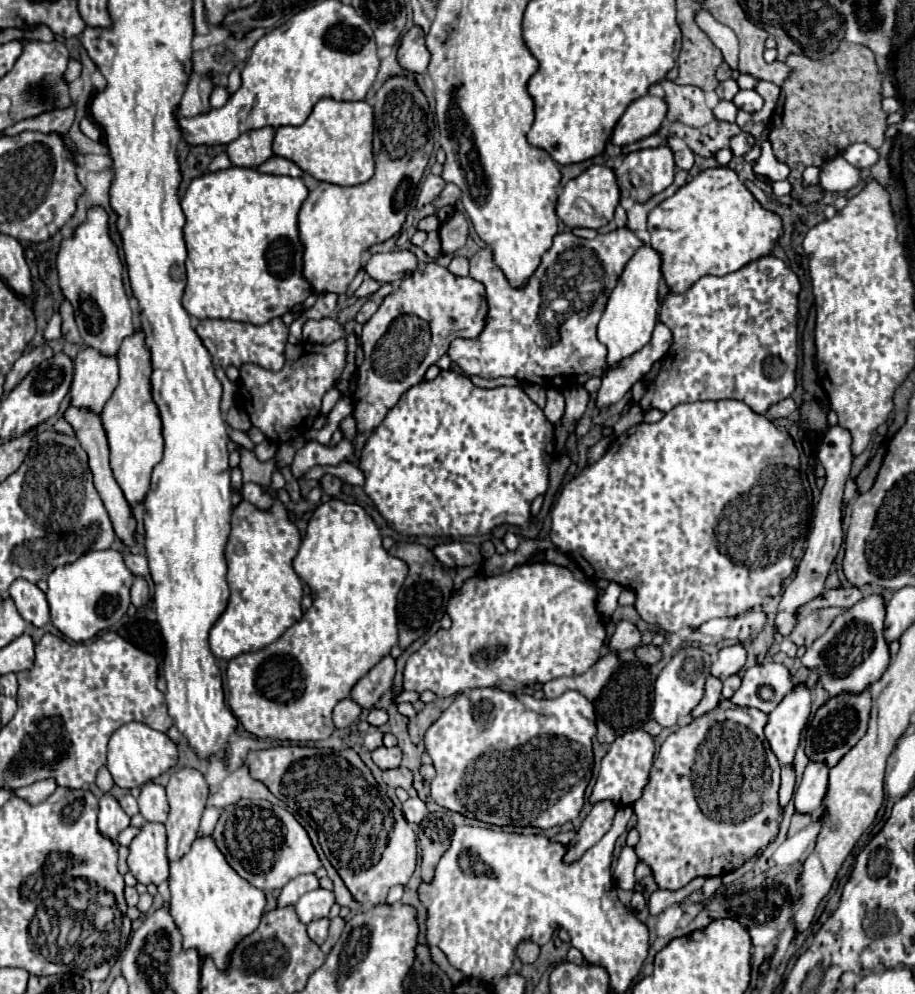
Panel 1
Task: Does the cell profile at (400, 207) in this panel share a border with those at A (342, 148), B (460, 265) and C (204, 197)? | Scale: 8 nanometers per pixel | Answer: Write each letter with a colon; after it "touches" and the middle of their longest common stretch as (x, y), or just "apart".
A: touches (372, 153)
B: apart
C: touches (301, 244)

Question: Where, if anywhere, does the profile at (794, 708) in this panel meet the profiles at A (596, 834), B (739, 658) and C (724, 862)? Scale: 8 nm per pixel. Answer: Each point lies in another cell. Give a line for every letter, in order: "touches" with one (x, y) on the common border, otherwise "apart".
A: apart
B: apart
C: touches (769, 743)

